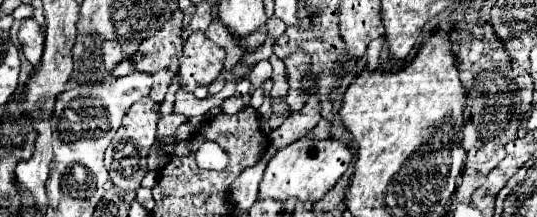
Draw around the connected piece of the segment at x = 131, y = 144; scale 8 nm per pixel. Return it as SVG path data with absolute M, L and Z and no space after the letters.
M143 97L135 103L123 119L123 125L117 129L111 145L105 153L105 167L109 171L111 183L121 191L137 191L147 173L147 155L155 143L155 125L159 121L159 105L151 97Z

